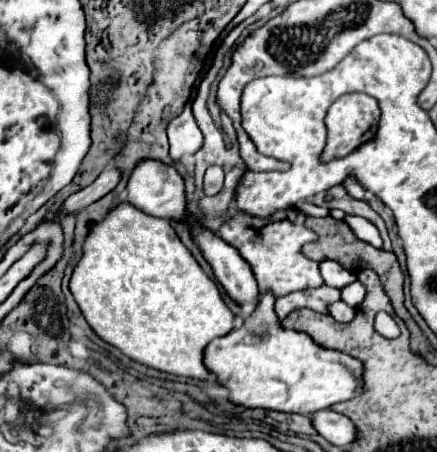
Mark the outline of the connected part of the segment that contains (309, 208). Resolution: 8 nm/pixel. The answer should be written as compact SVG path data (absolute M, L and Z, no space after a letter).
M308 201L300 203L300 205L298 205L298 209L300 209L300 211L304 211L304 215L308 215L308 217L329 216L329 208L318 207L318 205L314 205L314 203L308 203Z

